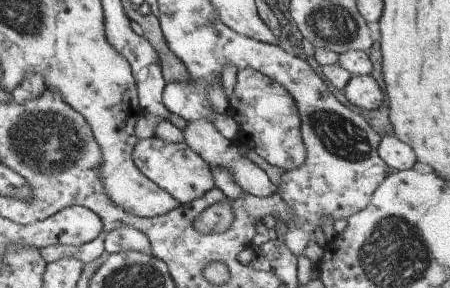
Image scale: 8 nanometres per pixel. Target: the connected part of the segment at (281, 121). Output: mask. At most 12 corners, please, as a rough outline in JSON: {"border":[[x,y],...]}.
{"border":[[240,70],[229,101],[248,147],[288,172],[305,163],[297,106]]}

